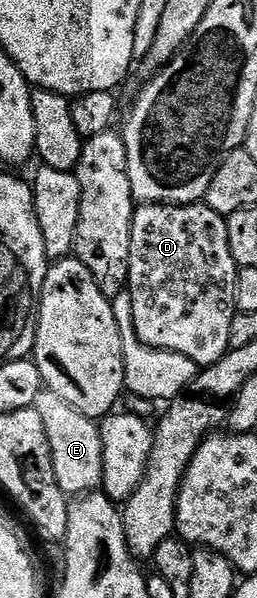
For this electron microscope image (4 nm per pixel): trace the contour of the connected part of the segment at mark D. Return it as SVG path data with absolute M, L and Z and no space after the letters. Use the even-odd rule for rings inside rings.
M203 201L186 202L177 204L174 202L146 202L137 205L134 212L134 220L130 228L130 268L128 269L127 294L133 302L134 331L140 344L152 349L169 350L172 353L188 357L199 368L214 364L222 360L229 352L230 324L234 324L234 316L238 313L236 309L236 276L238 267L234 256L230 252L230 236L228 235L228 220L225 215L214 212Z

